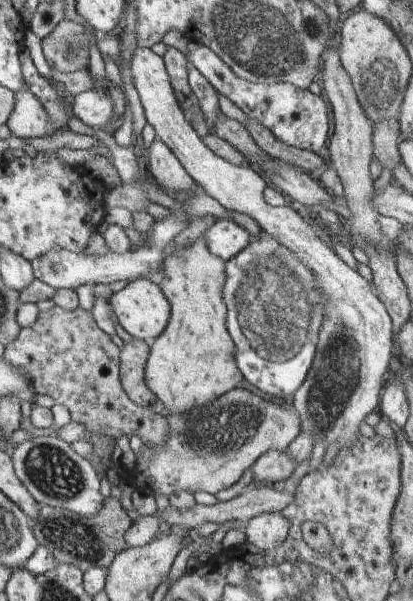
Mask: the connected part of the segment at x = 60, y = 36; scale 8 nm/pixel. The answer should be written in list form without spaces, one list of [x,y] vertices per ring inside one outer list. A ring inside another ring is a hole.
[[[61,20],[61,23],[49,33],[47,37],[42,39],[42,51],[45,59],[53,70],[60,72],[76,72],[89,66],[89,41],[93,41],[96,46],[96,41],[99,39],[99,33],[95,32],[95,29],[90,26],[92,34],[90,37],[85,33],[85,26],[81,23],[76,23],[71,20]]]

